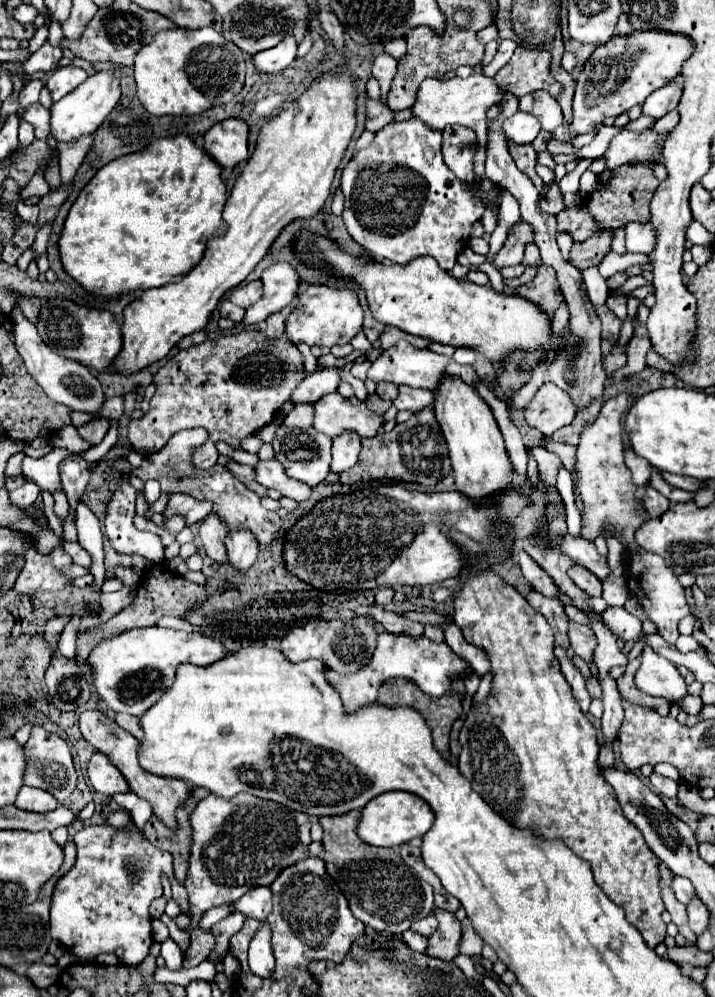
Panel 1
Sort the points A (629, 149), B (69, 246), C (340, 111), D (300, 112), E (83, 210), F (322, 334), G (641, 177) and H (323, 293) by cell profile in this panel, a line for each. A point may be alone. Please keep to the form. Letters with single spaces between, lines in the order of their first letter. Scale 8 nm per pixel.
A
B E
C D
F H
G

